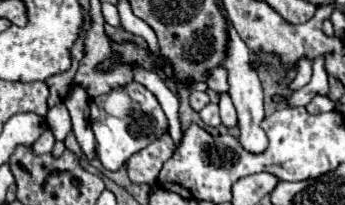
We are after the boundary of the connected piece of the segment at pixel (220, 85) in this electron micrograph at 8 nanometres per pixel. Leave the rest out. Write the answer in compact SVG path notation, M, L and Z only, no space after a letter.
M224 67L214 69L208 77L208 87L216 93L228 93L228 71L224 71Z

